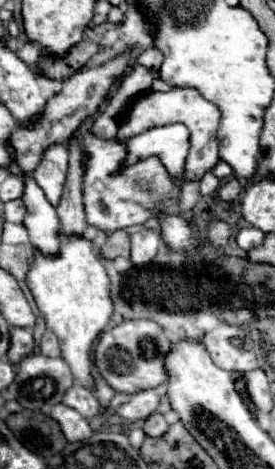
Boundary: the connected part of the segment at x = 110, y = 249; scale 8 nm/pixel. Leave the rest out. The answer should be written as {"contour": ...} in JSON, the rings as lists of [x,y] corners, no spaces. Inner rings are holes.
{"contour":[[[125,231],[111,233],[105,241],[105,245],[101,247],[101,257],[105,257],[105,259],[115,259],[115,257],[129,259],[129,235]]]}

